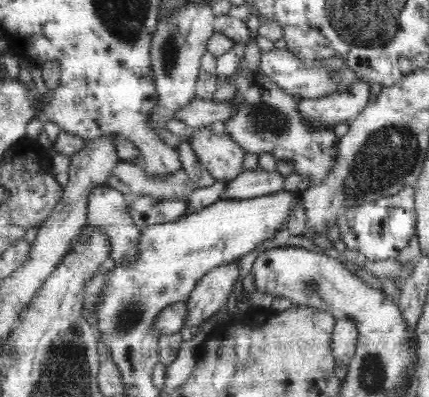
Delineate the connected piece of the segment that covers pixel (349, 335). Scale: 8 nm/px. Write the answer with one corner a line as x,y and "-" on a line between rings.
338,319
332,332
332,355
336,360
336,366
346,367
354,357
358,330
352,320

